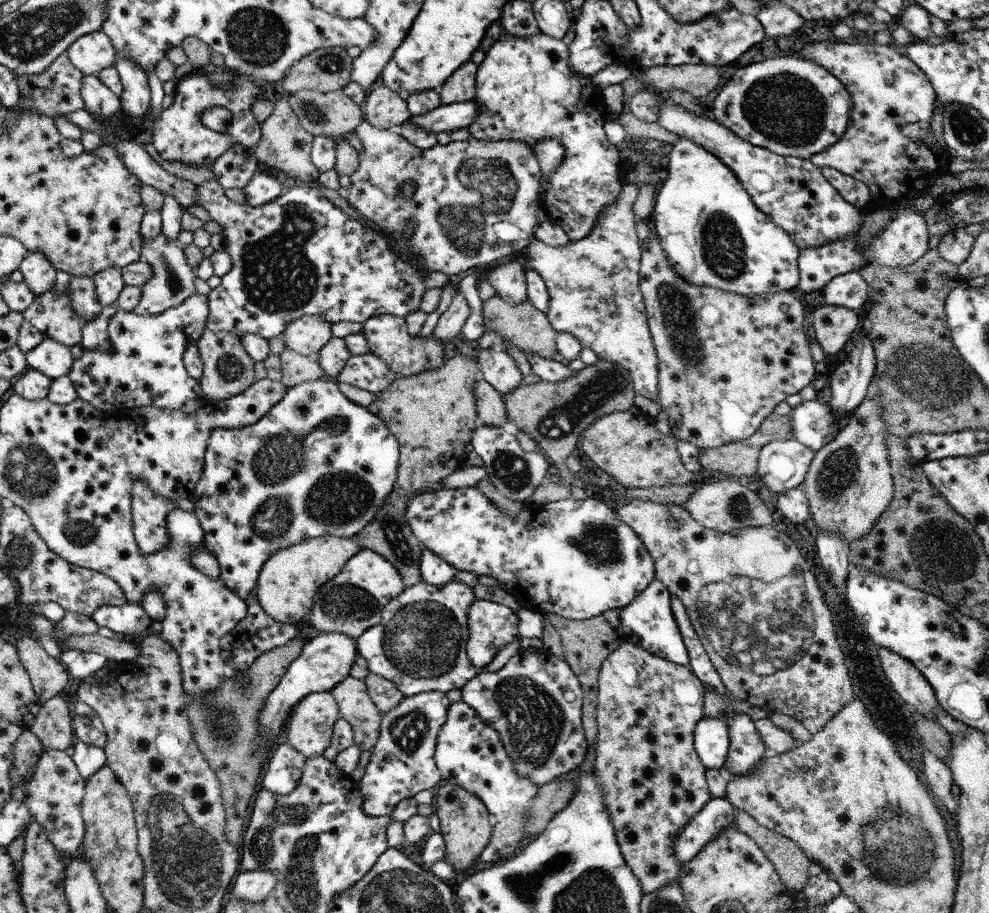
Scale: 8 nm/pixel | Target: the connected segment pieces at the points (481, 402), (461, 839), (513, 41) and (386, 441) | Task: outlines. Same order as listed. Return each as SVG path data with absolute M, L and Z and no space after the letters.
M484 378L475 385L475 396L478 400L478 421L476 426L500 427L508 421L506 406L500 392L497 392Z
M445 782L437 788L433 801L433 813L440 820L441 834L447 840L447 857L445 862L454 870L466 870L474 864L476 858L482 857L483 851L491 843L494 833L493 821L486 804L478 795L470 790L455 786L454 783Z
M505 33L501 40L492 44L490 49L485 52L486 58L484 58L482 64L479 65L475 100L482 106L483 113L476 116L476 120L468 126L467 130L470 132L471 137L477 140L518 140L518 142L526 142L532 149L534 149L534 146L539 145L541 141L544 141L544 138L558 138L558 140L562 142L566 154L564 154L564 160L562 164L560 164L560 168L556 168L548 180L542 180L540 202L543 204L543 209L546 211L546 216L548 216L549 221L558 224L558 226L564 230L569 240L580 241L582 238L587 238L588 234L591 234L591 231L595 229L596 222L599 221L600 214L603 214L603 211L607 209L608 206L611 206L612 202L616 202L616 198L620 197L624 183L619 178L619 168L622 164L622 156L619 154L619 148L607 140L606 118L608 109L602 100L604 98L603 89L598 88L598 86L592 82L592 77L580 76L580 74L575 74L575 72L572 71L570 55L570 48L567 47L561 39L551 38L543 33L536 34L536 36L532 37L511 36Z
M323 378L287 388L284 398L278 402L259 422L242 429L216 428L209 440L206 452L206 469L203 479L196 484L194 490L194 511L200 526L204 530L205 548L208 549L219 564L220 578L244 601L253 595L257 587L257 579L262 571L264 562L284 548L328 534L343 538L355 538L374 519L375 515L388 501L388 496L394 494L394 482L397 482L396 472L399 472L399 440L392 434L390 428L378 415L372 414L364 406L348 400L340 390L337 382Z

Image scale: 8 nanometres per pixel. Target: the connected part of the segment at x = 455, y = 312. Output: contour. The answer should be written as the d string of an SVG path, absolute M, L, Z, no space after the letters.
M457 289L450 306L446 312L441 314L432 334L436 338L440 338L444 342L444 345L451 349L451 341L461 333L470 314L470 306L465 296Z

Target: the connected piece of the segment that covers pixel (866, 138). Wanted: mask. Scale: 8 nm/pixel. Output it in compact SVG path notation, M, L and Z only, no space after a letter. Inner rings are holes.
M822 41L806 44L797 54L798 58L814 62L836 76L852 98L846 132L833 146L812 154L810 162L818 169L829 167L864 182L870 190L871 208L883 207L895 212L868 248L860 247L857 233L850 238L836 238L824 246L799 250L800 280L795 291L801 296L822 292L836 276L866 266L863 265L866 260L869 264L896 268L912 265L924 256L929 250L928 228L922 214L914 210L912 200L935 190L930 178L940 172L950 172L953 155L937 143L931 131L932 107L936 102L933 87L918 66L894 46Z

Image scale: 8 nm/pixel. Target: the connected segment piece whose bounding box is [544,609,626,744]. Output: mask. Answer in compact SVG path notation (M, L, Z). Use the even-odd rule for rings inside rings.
M620 609L610 610L607 613L600 614L594 618L586 620L568 620L558 617L550 613L544 615L544 618L551 619L551 623L560 633L562 642L562 652L564 662L568 662L568 666L579 676L580 682L584 688L584 731L587 736L587 743L594 744L598 735L598 707L599 707L599 673L602 664L607 660L608 656L626 642L624 632L620 626Z

